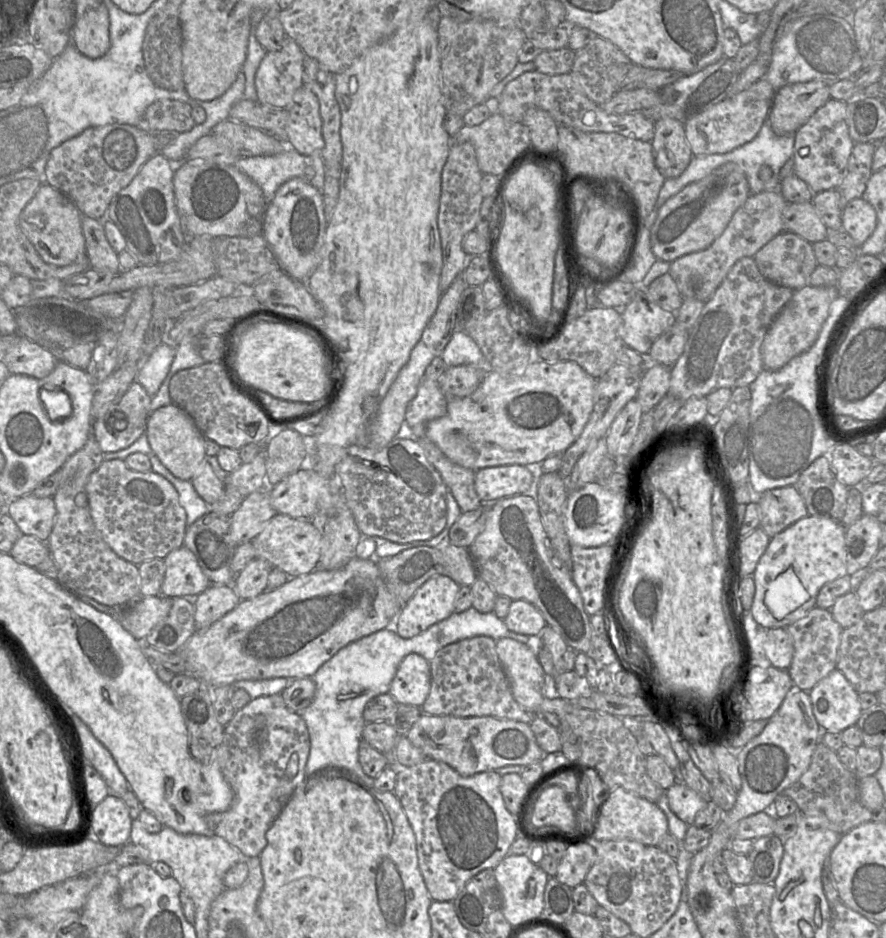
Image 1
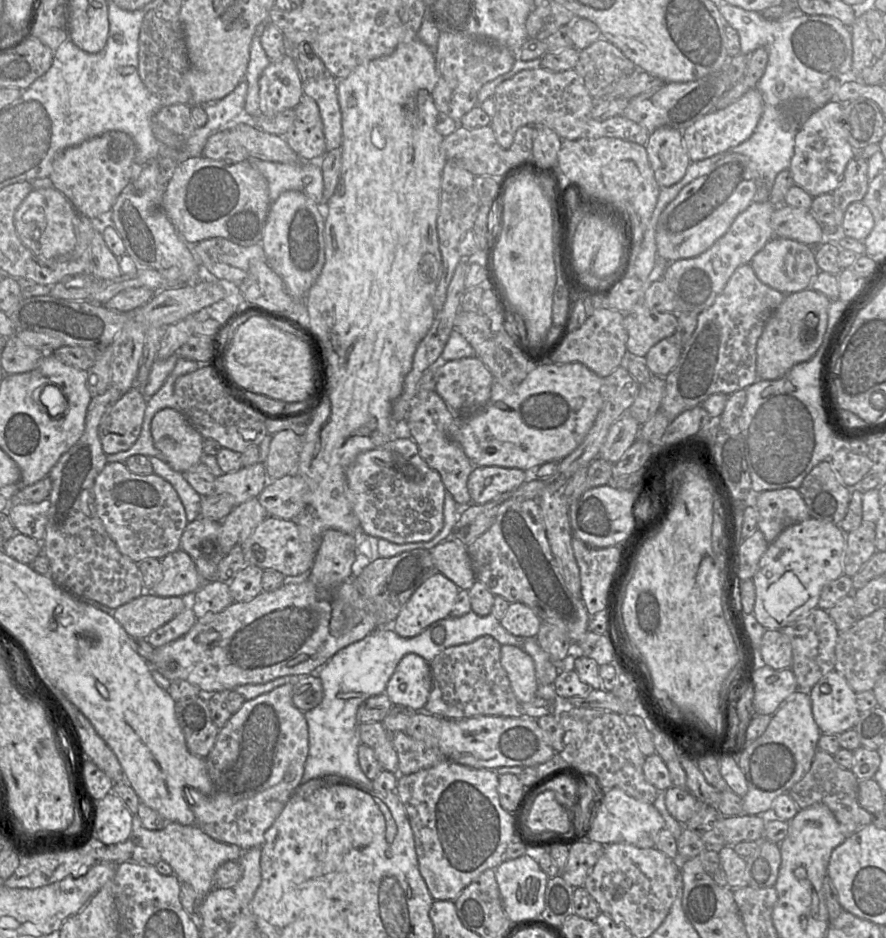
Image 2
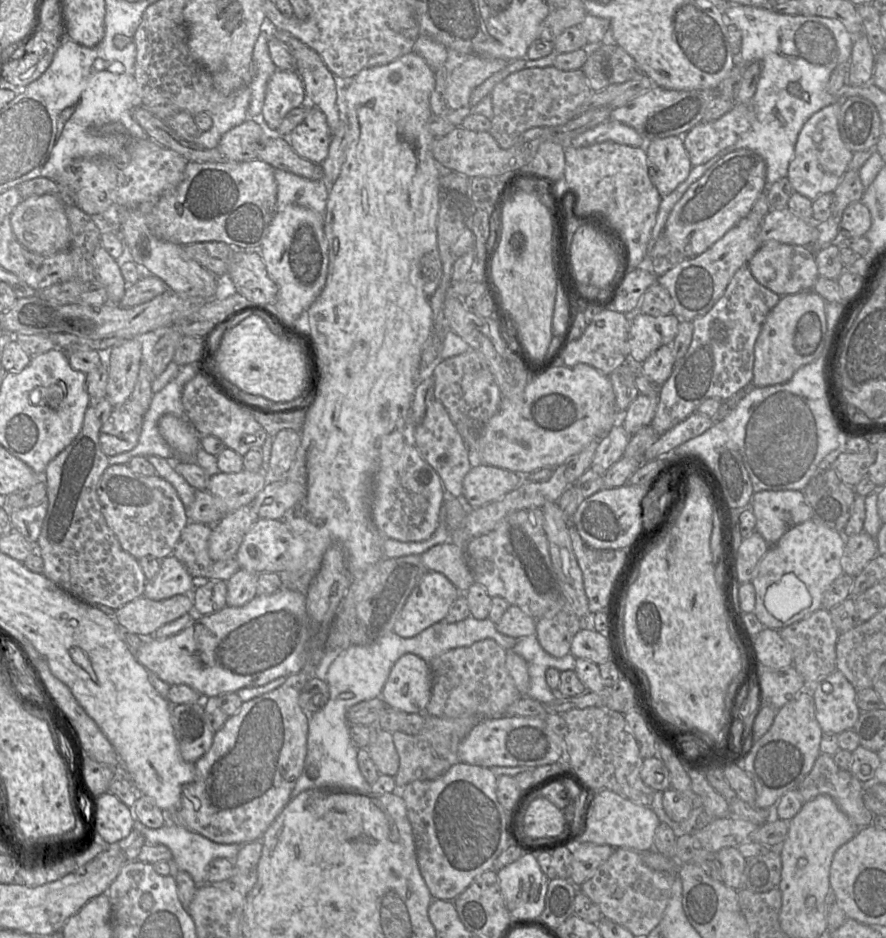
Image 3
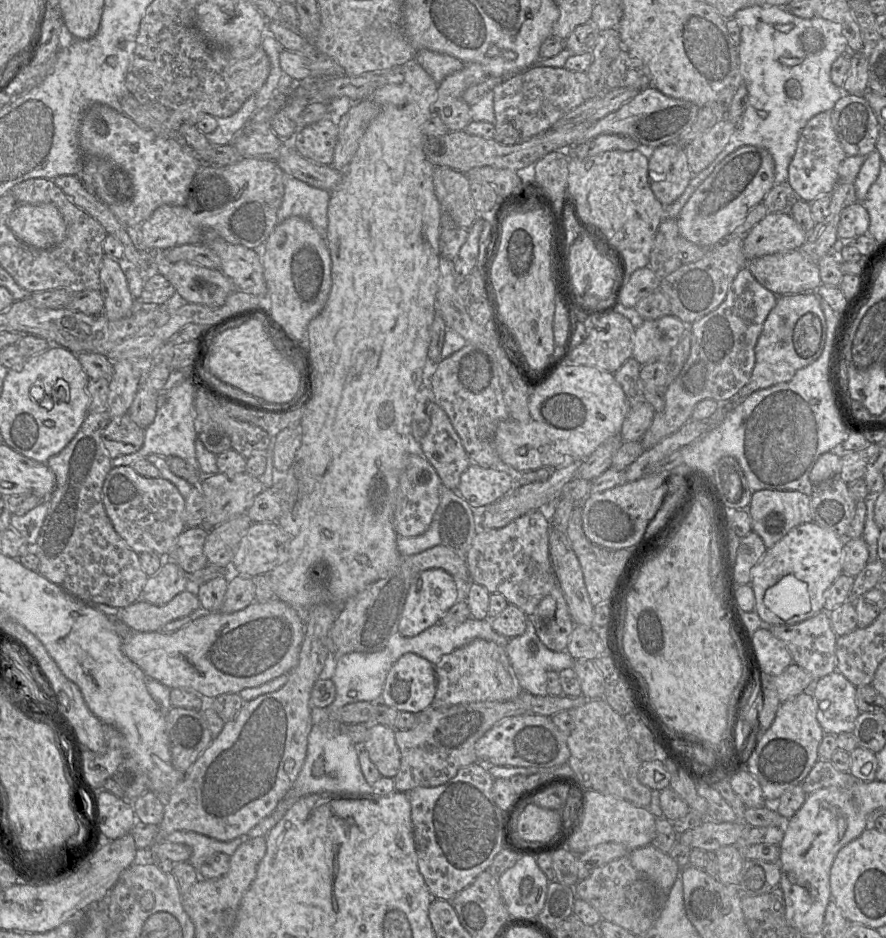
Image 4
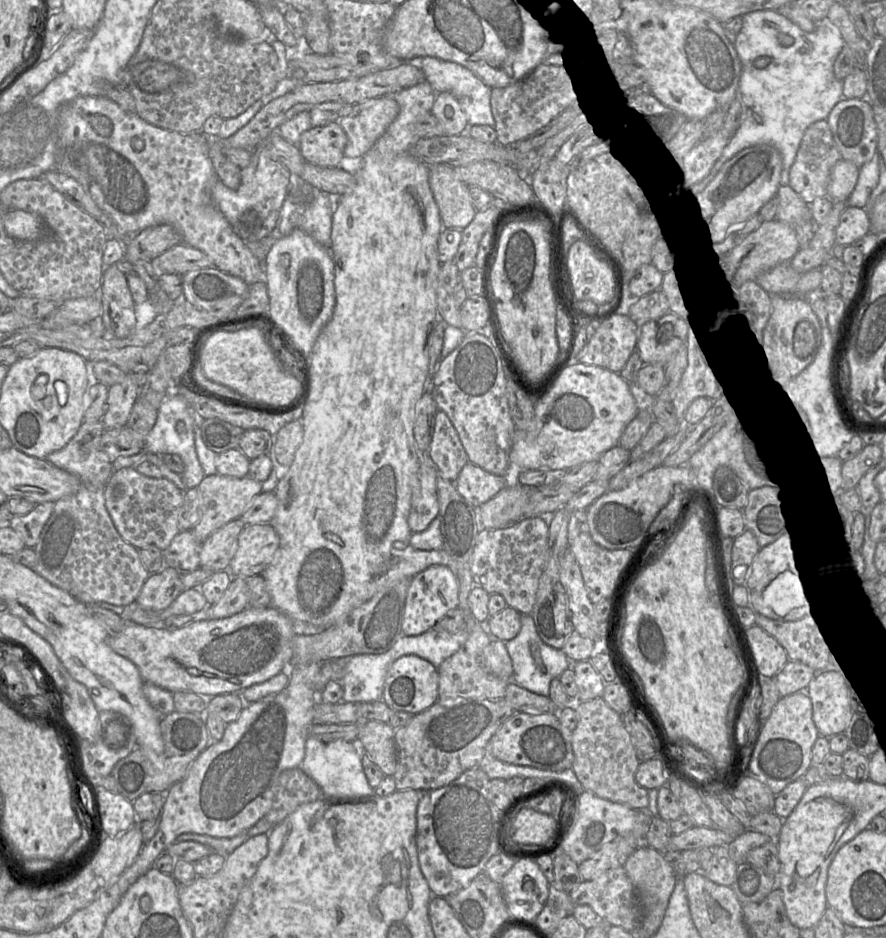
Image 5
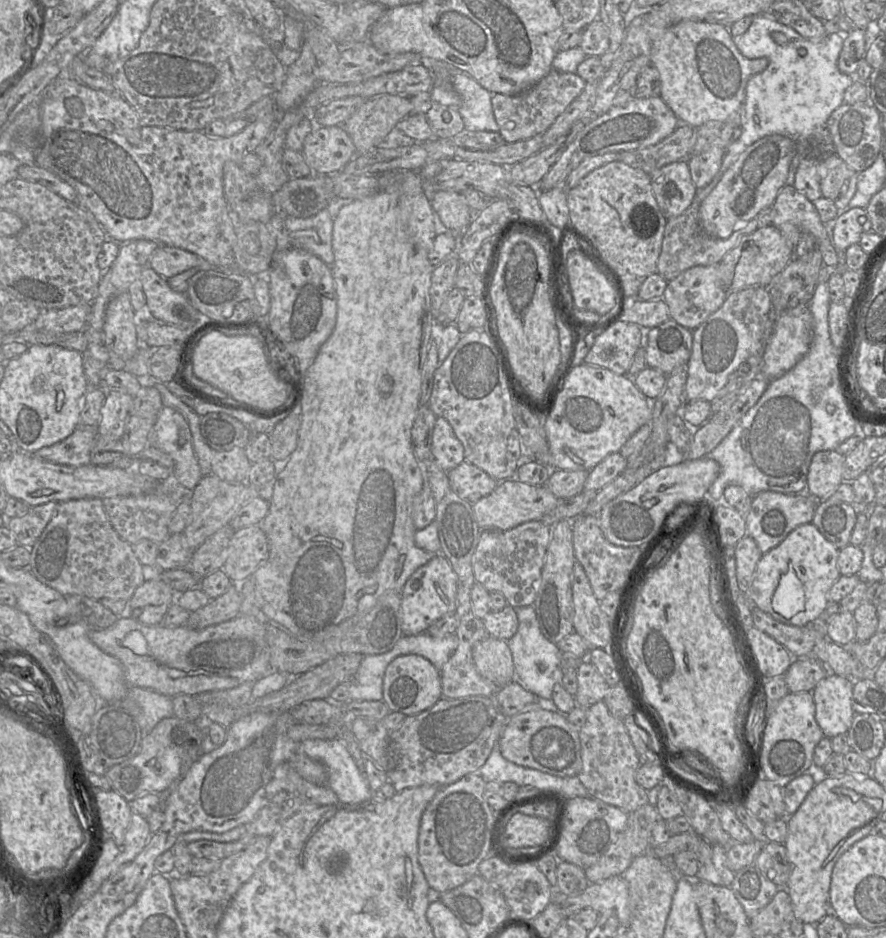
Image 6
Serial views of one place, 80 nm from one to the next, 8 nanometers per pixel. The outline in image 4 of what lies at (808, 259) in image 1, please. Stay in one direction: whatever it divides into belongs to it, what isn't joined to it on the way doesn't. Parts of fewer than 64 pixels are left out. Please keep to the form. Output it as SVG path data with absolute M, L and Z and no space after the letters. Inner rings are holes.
M800 249L755 258L747 267L776 296L815 292L822 284L818 263L808 260Z

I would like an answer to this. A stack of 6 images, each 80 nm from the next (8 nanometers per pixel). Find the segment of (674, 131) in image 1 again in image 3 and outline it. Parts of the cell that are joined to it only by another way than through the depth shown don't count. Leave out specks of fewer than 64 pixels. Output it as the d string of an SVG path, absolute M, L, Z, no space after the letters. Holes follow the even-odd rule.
M681 136L647 143L646 154L650 179L662 197L685 181L693 167Z

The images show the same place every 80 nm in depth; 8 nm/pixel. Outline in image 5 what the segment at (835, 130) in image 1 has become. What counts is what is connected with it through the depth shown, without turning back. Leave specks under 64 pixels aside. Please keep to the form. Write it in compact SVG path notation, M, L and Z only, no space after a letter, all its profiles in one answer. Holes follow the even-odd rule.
M827 119L811 124L802 138L796 159L790 169L791 188L808 204L827 196L830 174L841 154L834 141Z

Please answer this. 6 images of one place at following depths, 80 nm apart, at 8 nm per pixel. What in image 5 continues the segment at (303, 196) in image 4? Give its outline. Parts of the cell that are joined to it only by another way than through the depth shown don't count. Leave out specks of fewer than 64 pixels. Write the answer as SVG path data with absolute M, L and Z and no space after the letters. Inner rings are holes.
M313 189L311 202L295 202L287 195L272 235L279 239L295 229L302 229L319 244L330 249L332 215L329 193Z

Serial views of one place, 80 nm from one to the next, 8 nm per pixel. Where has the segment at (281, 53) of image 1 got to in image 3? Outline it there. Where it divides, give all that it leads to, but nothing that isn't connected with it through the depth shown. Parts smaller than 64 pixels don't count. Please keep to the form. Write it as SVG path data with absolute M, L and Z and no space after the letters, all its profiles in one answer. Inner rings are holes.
M277 69L268 81L260 118L269 131L276 131L288 112L302 106L305 99L298 73Z

